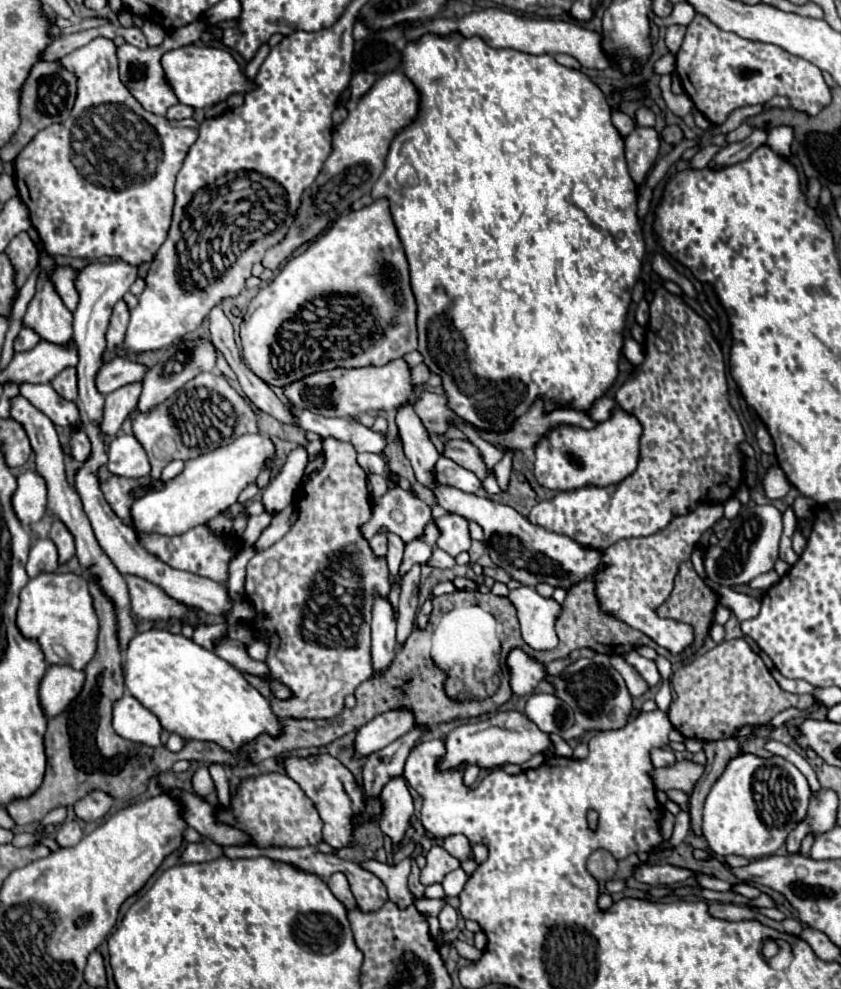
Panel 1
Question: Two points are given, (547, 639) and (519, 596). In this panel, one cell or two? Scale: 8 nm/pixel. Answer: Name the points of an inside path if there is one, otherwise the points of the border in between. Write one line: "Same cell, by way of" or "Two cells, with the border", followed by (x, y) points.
Same cell, by way of (534, 626)

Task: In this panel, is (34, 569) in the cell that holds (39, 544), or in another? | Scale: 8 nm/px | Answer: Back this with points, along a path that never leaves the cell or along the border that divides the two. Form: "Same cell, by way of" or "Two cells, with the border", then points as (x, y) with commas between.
Same cell, by way of (37, 557)

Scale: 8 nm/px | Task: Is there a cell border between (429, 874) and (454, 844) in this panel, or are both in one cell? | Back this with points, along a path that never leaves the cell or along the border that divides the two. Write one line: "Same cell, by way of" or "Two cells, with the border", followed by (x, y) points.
Two cells, with the border (442, 845), (442, 847), (444, 847), (444, 849), (446, 849), (446, 851), (450, 853), (450, 855), (457, 857), (461, 862)

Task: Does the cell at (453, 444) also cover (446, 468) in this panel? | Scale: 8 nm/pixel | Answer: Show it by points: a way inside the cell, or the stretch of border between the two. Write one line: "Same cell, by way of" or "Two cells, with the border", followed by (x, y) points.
Two cells, with the border (441, 456), (452, 459), (458, 465), (475, 473), (482, 480)

